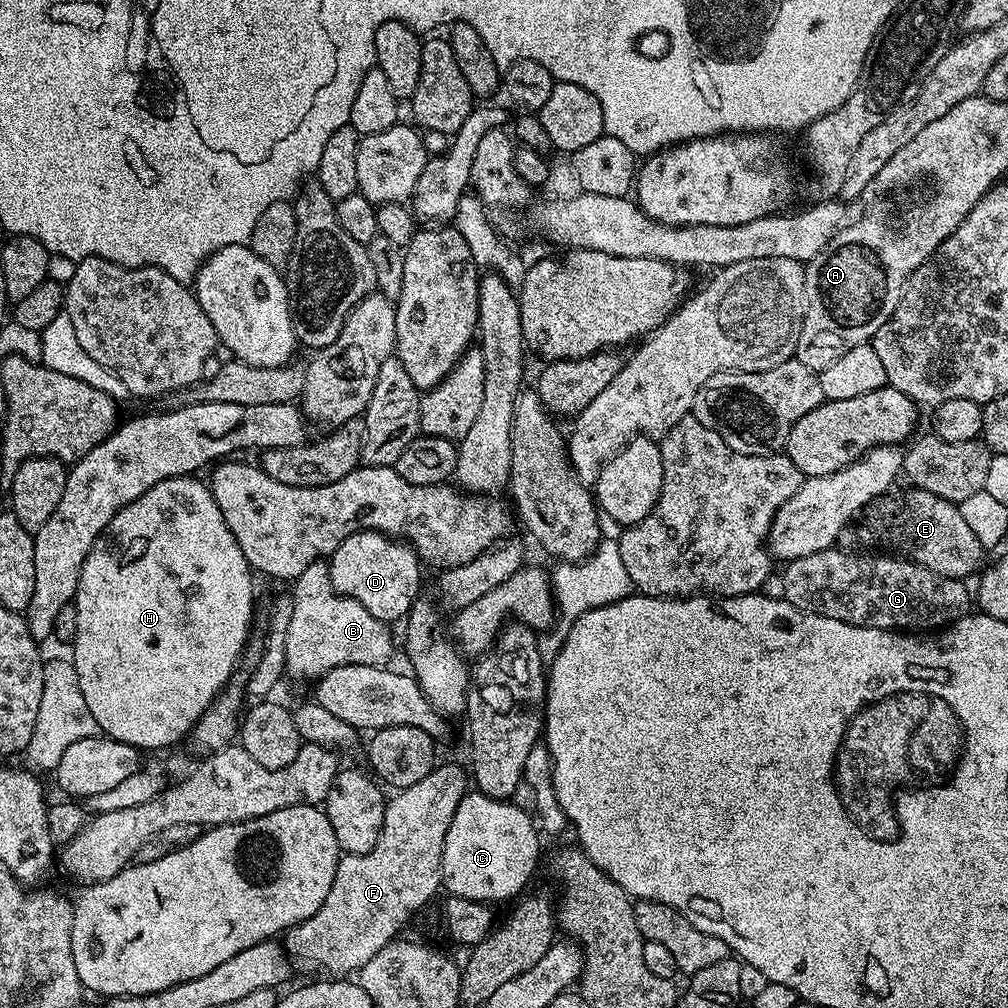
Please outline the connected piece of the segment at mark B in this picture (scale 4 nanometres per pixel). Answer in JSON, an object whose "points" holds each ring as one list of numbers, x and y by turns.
{"points":[[316,560,310,566,306,566,306,570,302,570,302,574,298,574,296,580,291,581,290,595,292,597,292,613,290,614,290,627,286,630,286,650,284,651,284,666,289,677,293,676,296,680,312,680,319,681,321,676,325,676,332,668,338,666,346,666,347,664,369,664,375,668,387,665,388,659,392,656,392,632,387,623,378,618,374,618,374,614,370,614,370,610,366,610,366,606,362,606,359,602,354,602,354,598,346,598,342,594,338,594,338,590,334,590,334,586,328,577,328,566,324,560]]}

